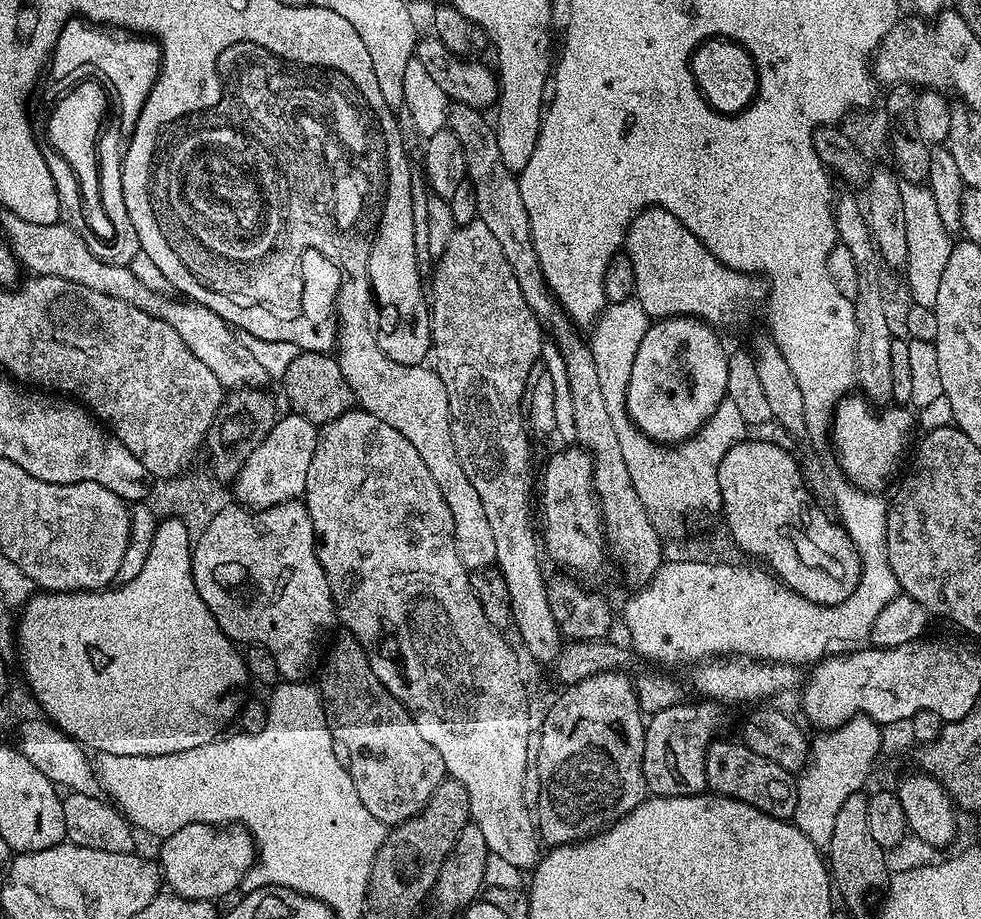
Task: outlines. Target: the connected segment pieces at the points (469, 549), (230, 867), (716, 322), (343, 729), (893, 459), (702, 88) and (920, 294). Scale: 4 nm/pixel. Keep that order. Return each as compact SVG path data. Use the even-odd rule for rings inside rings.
M356 308L350 309L348 317L339 321L338 359L342 378L350 382L350 390L354 390L359 407L394 426L402 438L410 438L410 446L418 450L422 462L426 462L430 474L434 474L434 482L438 482L438 490L442 490L442 498L446 498L446 506L450 506L454 518L456 549L465 568L495 565L494 534L490 531L486 509L482 506L482 498L478 498L478 490L474 490L470 478L466 478L466 470L462 470L454 450L452 415L442 378L423 363L394 362L394 358L382 350L373 317L371 320Z
M182 824L161 844L158 859L161 877L174 894L186 899L215 901L232 893L243 885L244 876L258 860L258 849L252 835L240 825Z
M646 208L632 219L623 251L634 268L634 298L650 318L697 316L713 326L740 324L752 308L765 303L766 284L759 275L726 266L674 214Z
M344 630L332 644L318 691L333 740L348 749L346 765L358 798L386 826L401 824L424 809L434 790L446 779L442 754L418 734L412 713L370 670L366 650Z
M849 394L841 400L832 415L830 441L836 447L836 460L845 477L864 492L883 493L888 479L900 464L900 455L914 428L914 416L904 406L884 406L877 410L873 401L860 394Z
M707 33L706 38L693 44L693 49L684 59L684 66L688 68L690 87L701 95L706 106L715 113L732 117L745 115L758 102L763 79L760 62L737 39L723 33Z
M904 180L901 181L900 186L906 240L908 240L908 261L904 265L904 272L911 303L935 309L939 283L942 282L943 271L946 270L954 240L952 234L944 227L942 218L939 217L937 202L927 185Z

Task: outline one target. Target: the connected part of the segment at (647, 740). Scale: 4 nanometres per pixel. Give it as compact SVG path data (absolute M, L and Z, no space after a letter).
M677 702L660 712L651 713L644 729L644 777L649 793L653 796L698 796L708 788L706 754L714 737L719 733L716 731L720 728L721 705L716 702L684 703Z

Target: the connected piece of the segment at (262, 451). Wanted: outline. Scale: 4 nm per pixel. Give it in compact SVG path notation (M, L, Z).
M295 414L281 415L270 434L246 458L234 479L234 496L243 507L253 510L284 504L288 500L300 500L306 490L306 473L310 471L310 458L316 449L317 425Z

